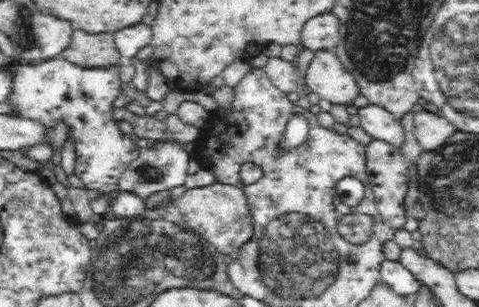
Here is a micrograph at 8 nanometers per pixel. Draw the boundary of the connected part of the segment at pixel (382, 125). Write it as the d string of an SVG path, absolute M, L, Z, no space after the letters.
M368 103L367 106L358 107L356 114L360 126L373 140L387 142L395 147L402 144L402 125L385 108Z

